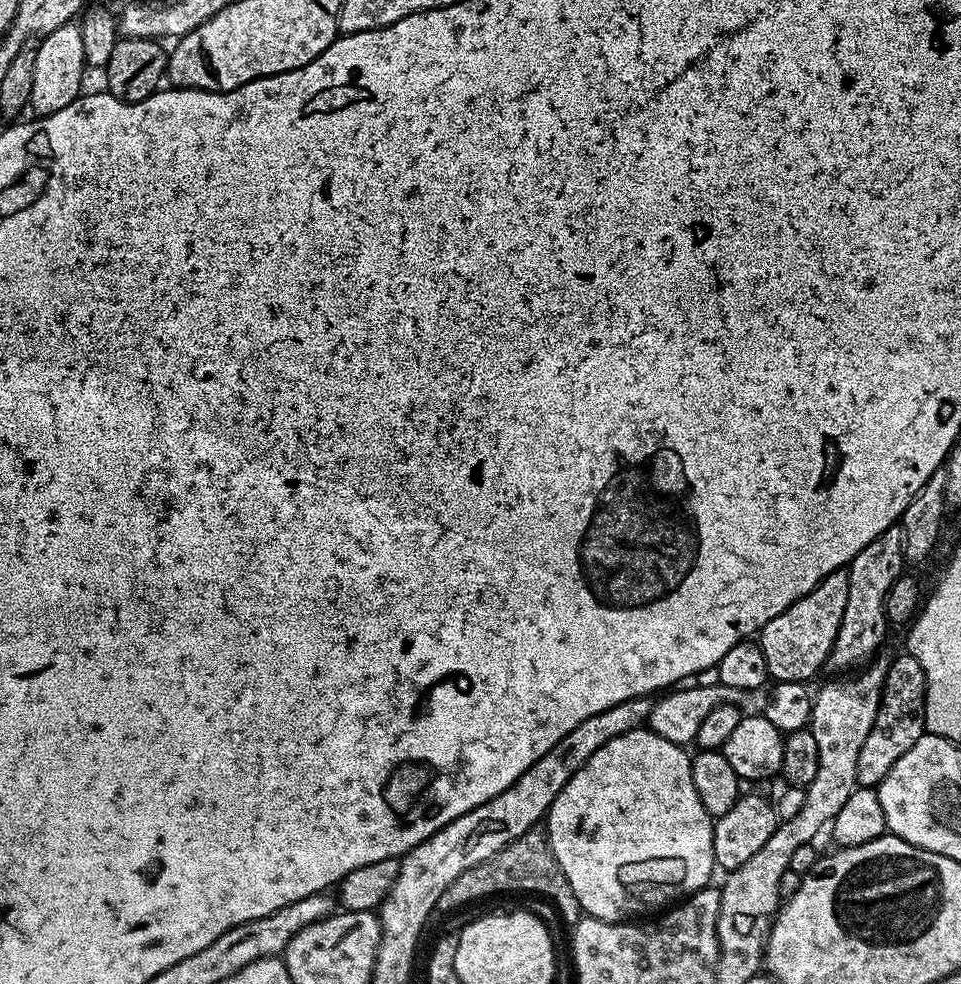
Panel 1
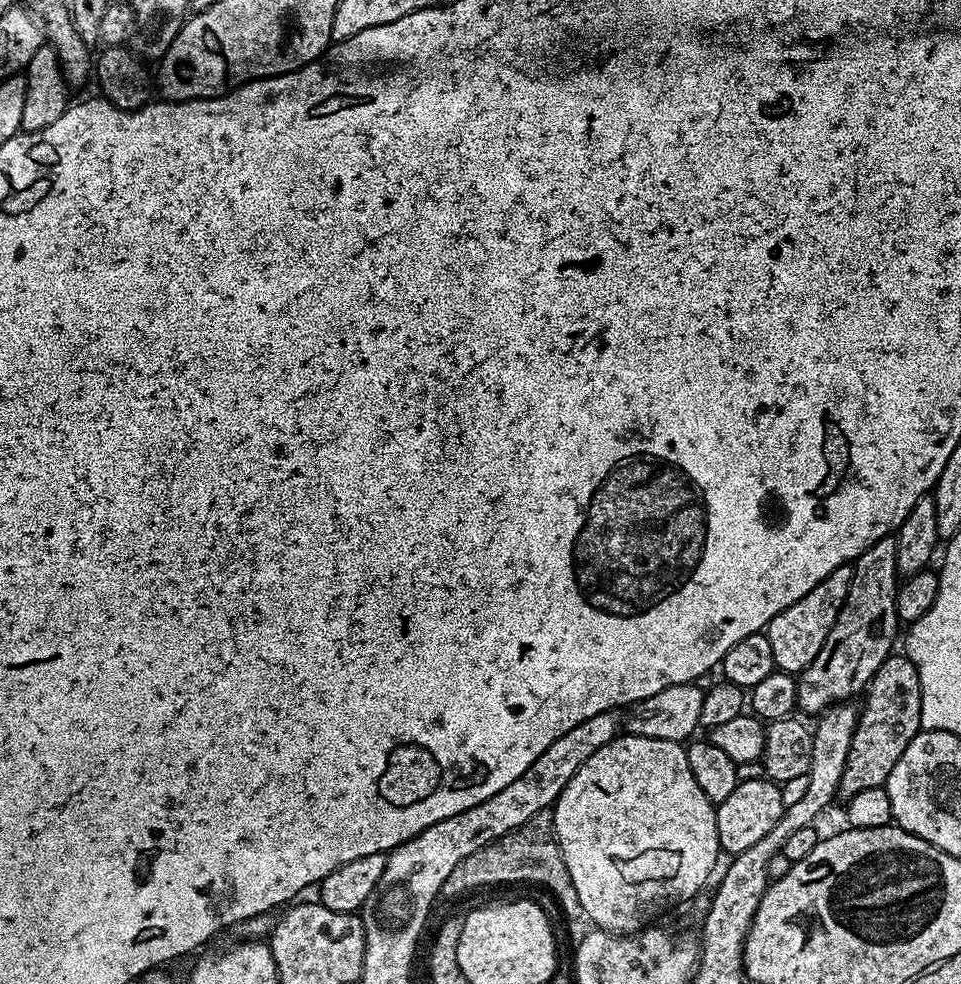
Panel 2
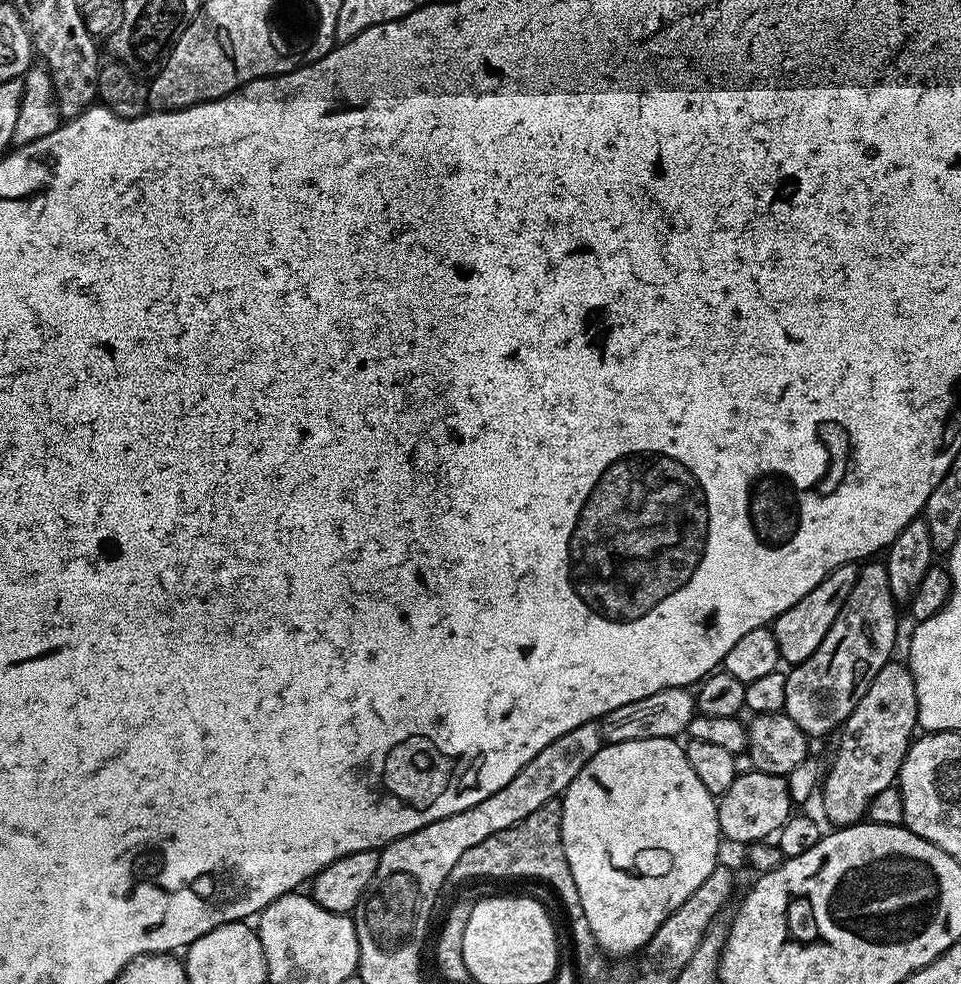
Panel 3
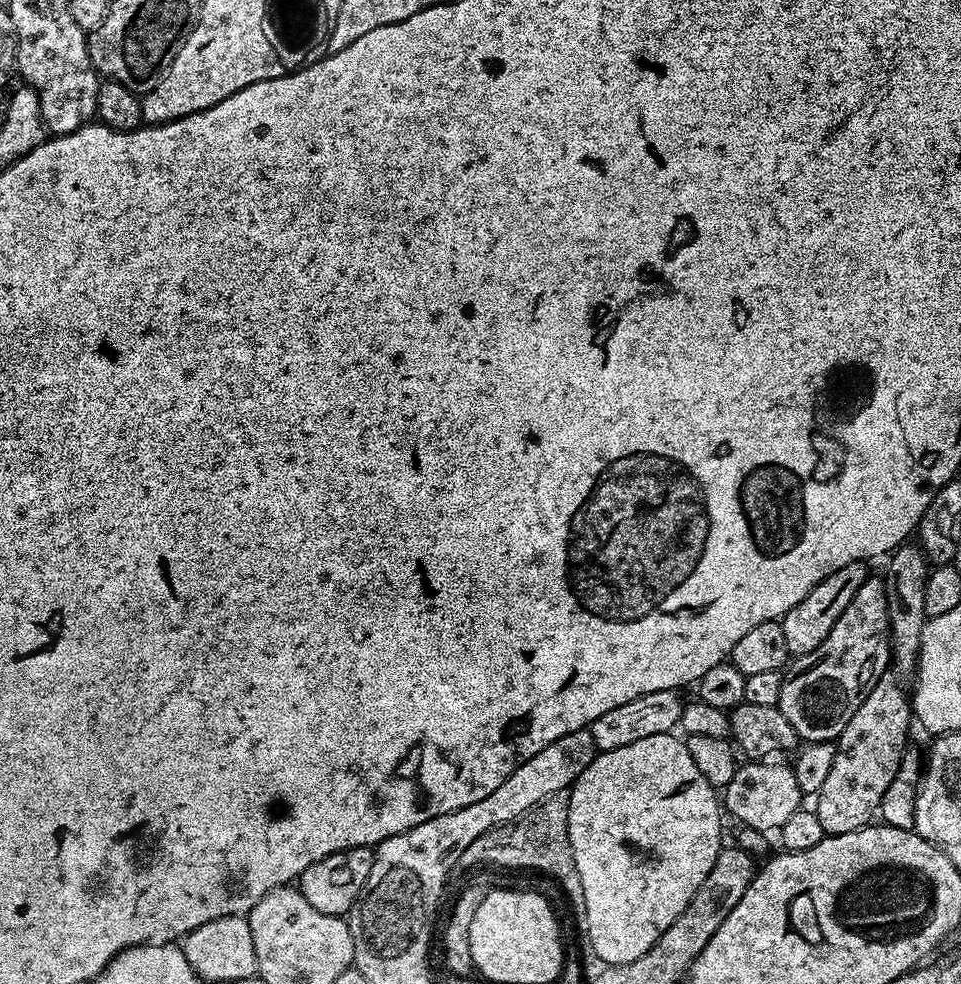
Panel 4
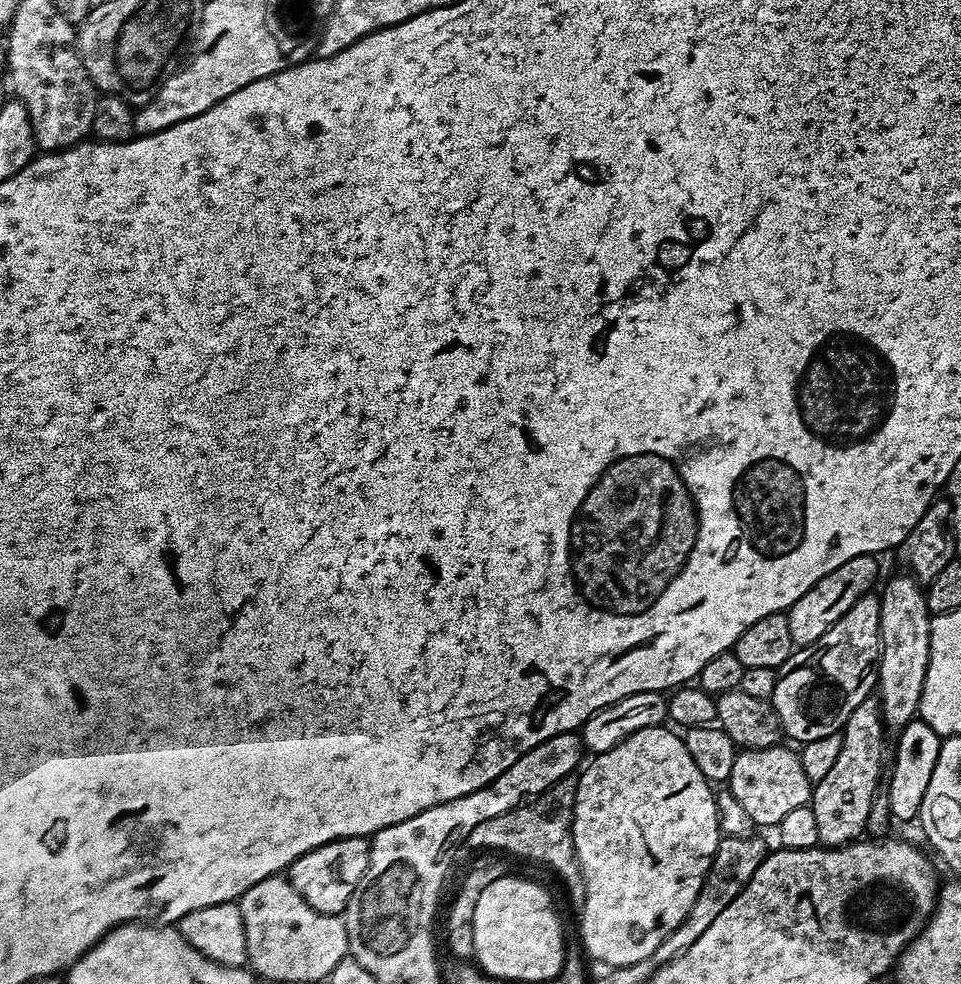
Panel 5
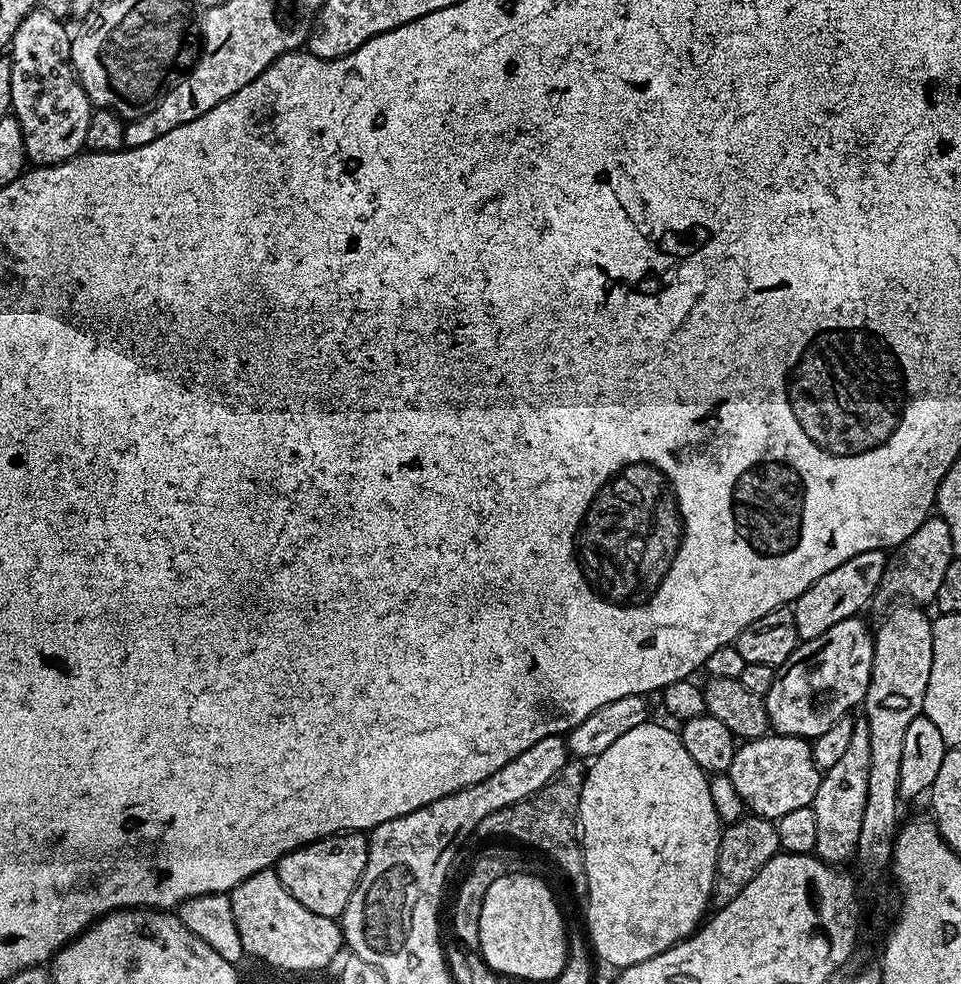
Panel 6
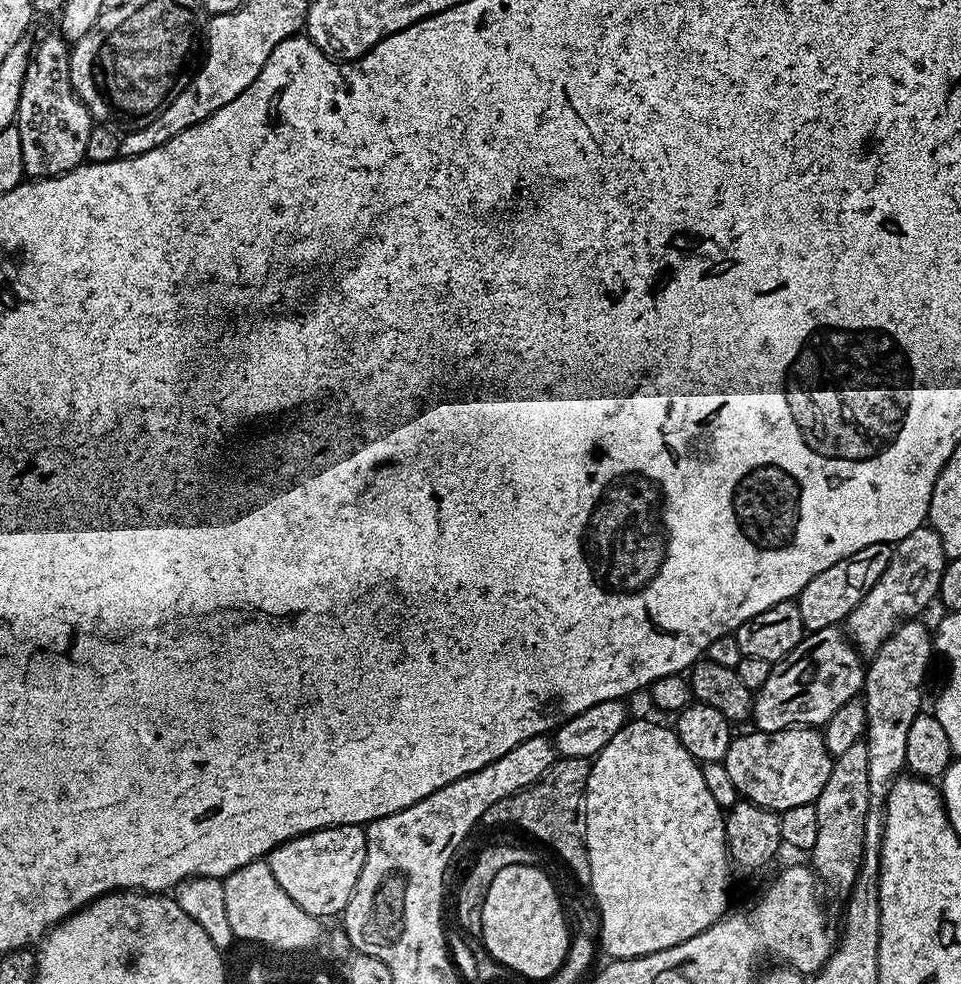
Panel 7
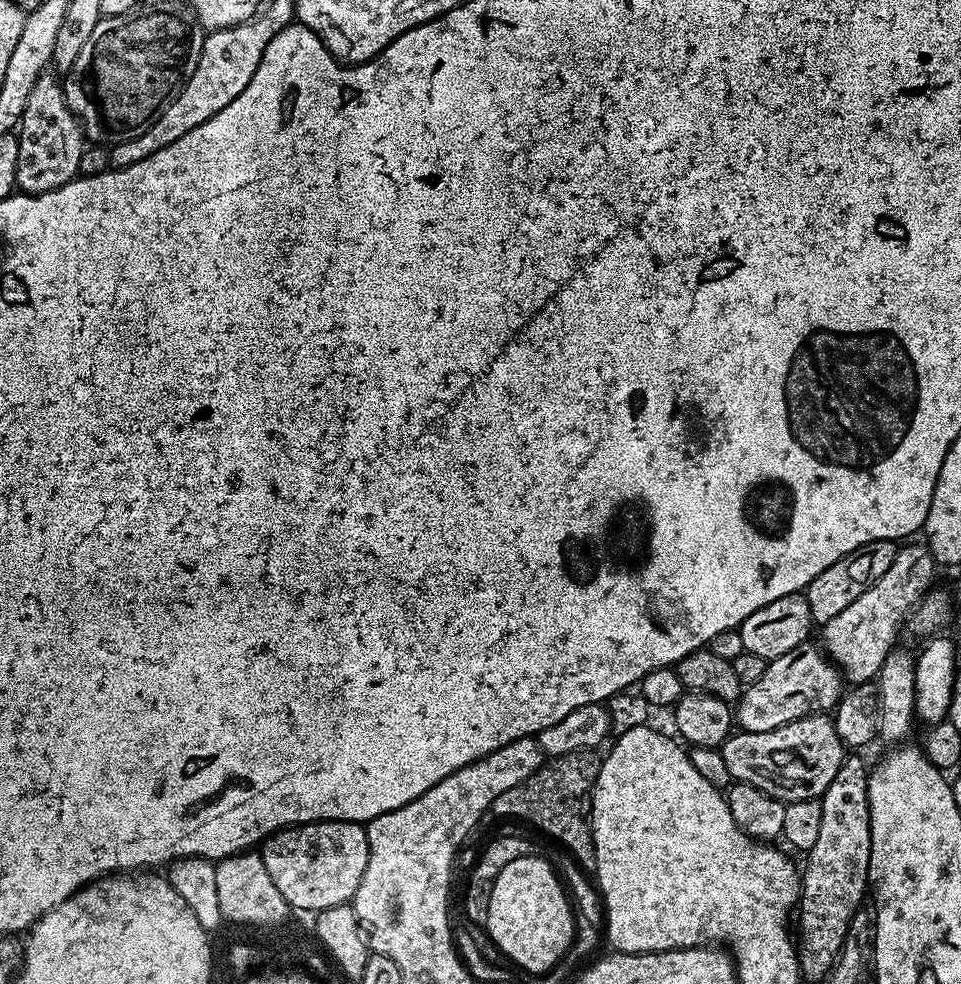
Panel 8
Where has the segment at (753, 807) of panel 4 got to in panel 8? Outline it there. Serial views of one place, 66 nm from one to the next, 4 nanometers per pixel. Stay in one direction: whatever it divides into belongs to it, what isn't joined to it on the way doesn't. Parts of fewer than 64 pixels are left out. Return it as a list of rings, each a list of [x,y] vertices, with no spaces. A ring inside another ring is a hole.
[[[828,714],[803,716],[765,732],[736,730],[718,749],[719,759],[724,760],[725,770],[733,781],[751,784],[756,780],[756,772],[765,772],[788,784],[796,784],[782,794],[788,802],[823,796],[830,782],[834,782],[834,774],[838,774],[845,755],[846,749],[838,738],[836,721]]]

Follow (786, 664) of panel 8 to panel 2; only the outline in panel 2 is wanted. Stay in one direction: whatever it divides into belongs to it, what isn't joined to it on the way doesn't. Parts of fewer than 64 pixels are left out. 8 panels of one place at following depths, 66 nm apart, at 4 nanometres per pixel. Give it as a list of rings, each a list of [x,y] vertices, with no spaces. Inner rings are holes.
[[[895,539],[874,542],[874,546],[867,548],[852,564],[852,581],[850,590],[846,594],[846,602],[830,634],[826,634],[826,642],[822,642],[822,650],[818,650],[818,658],[814,658],[814,662],[810,662],[810,666],[806,666],[803,672],[796,676],[796,707],[801,713],[804,711],[823,714],[834,704],[843,704],[856,698],[852,696],[859,697],[867,689],[868,683],[872,681],[884,659],[893,655],[892,643],[896,640],[896,624],[898,625],[897,587]]]

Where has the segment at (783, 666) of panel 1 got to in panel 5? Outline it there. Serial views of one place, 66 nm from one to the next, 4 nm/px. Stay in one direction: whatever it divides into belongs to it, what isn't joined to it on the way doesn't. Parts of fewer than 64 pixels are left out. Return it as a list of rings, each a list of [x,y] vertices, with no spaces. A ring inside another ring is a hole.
[[[870,555],[842,562],[838,570],[830,570],[826,578],[822,578],[814,587],[806,590],[806,594],[802,594],[802,598],[798,598],[798,602],[794,602],[792,607],[787,609],[790,638],[796,648],[808,648],[814,642],[818,642],[818,638],[822,638],[822,634],[826,634],[826,630],[830,630],[830,626],[838,622],[838,618],[842,618],[842,614],[846,614],[846,610],[850,610],[854,602],[858,602],[875,589],[872,587],[875,586],[876,579],[877,584],[881,579],[880,564],[876,560],[879,559],[875,555]]]

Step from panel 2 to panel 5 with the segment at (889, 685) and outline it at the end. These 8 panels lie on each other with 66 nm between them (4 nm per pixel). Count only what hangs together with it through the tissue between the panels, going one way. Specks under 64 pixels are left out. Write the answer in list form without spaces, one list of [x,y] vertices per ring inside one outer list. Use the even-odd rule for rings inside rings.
[[[876,698],[864,700],[844,723],[842,750],[838,750],[838,758],[834,758],[834,766],[830,766],[826,778],[814,784],[810,801],[823,847],[840,848],[859,841],[865,835],[866,818],[870,818],[870,806],[881,791],[882,777],[886,772],[884,732],[886,725],[880,714],[880,701]]]

